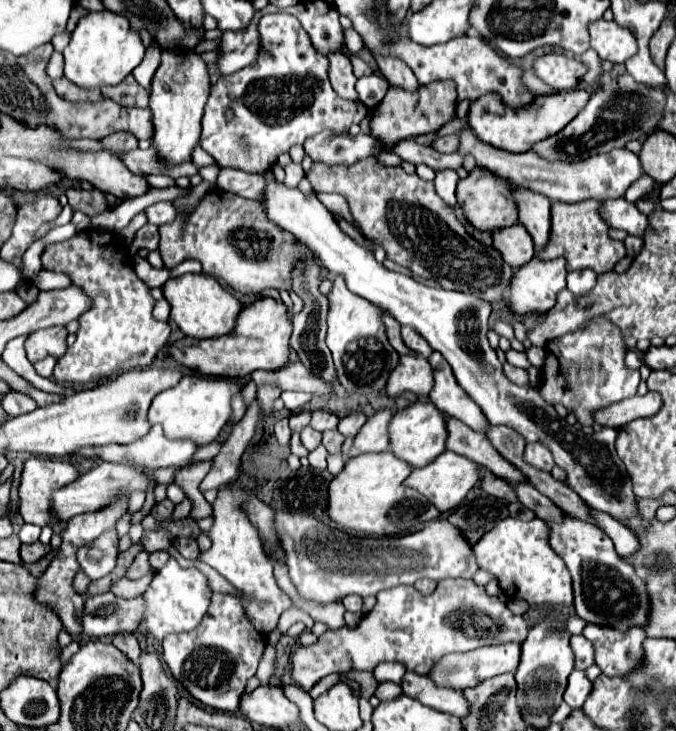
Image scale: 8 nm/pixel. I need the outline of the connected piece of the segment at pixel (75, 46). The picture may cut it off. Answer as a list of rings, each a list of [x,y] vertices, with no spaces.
[[[113,11],[89,13],[79,19],[71,41],[63,51],[65,57],[65,77],[81,89],[95,89],[105,85],[121,83],[141,61],[145,47],[139,33],[131,31],[129,21]]]

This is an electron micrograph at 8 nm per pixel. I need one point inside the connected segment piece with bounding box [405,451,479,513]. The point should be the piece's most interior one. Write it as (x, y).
(445, 482)

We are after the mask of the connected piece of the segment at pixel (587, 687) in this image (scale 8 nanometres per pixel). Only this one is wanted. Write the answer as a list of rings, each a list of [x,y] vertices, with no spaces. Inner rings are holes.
[[[573,671],[569,675],[569,685],[565,689],[565,703],[569,703],[573,709],[583,707],[587,695],[591,693],[591,681],[585,677],[583,671]]]

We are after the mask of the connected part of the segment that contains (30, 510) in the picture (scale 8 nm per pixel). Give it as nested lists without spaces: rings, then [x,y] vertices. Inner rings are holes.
[[[29,457],[23,463],[23,473],[21,473],[21,483],[19,483],[19,513],[25,523],[31,525],[49,525],[53,529],[63,529],[59,521],[53,519],[49,501],[51,501],[51,491],[63,485],[69,485],[71,481],[77,479],[77,469],[61,459],[51,459],[51,457]]]

